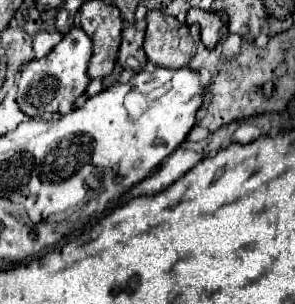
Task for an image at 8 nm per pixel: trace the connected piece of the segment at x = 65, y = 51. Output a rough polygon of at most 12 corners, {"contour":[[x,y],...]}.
{"contour":[[64,34],[18,78],[16,100],[32,118],[80,98],[90,38]]}

